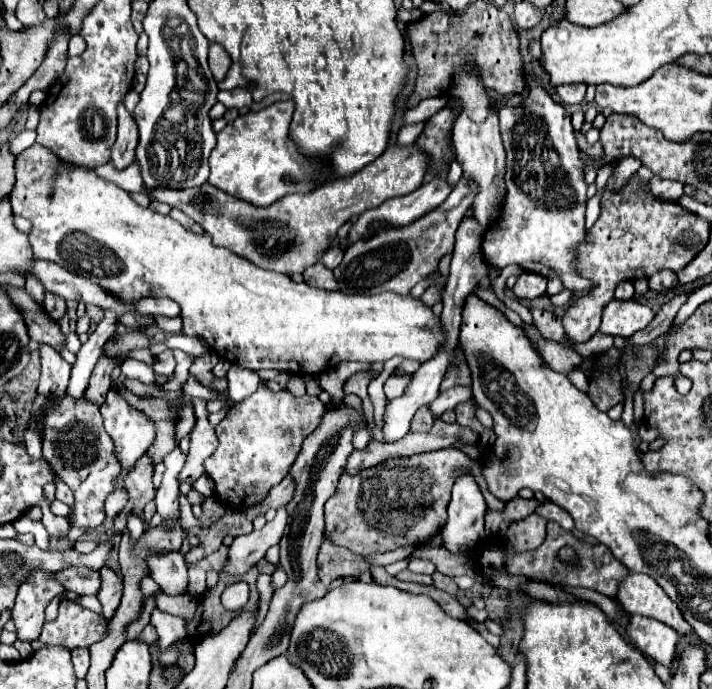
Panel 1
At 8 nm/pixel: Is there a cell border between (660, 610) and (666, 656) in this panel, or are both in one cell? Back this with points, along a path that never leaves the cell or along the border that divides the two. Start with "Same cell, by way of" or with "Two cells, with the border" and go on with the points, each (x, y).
Two cells, with the border (631, 616), (641, 615), (642, 617), (649, 617), (657, 622), (664, 623), (665, 626), (671, 627), (681, 634)

